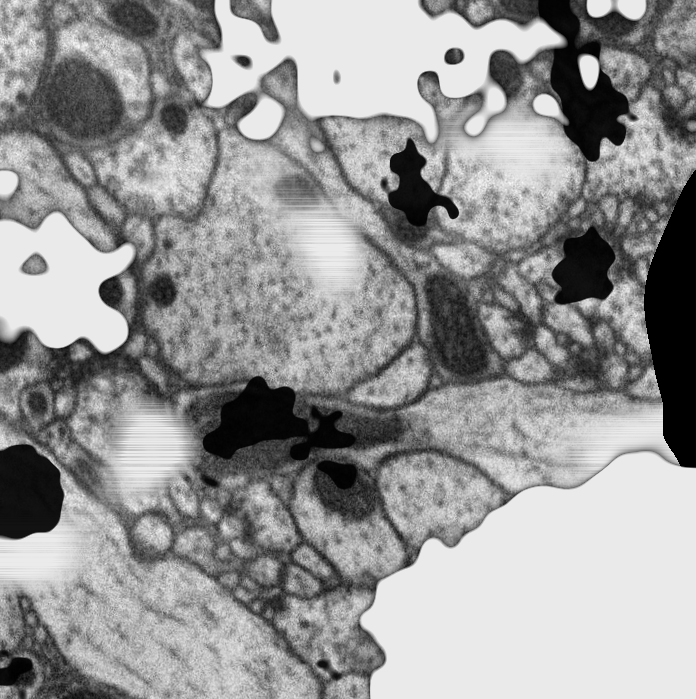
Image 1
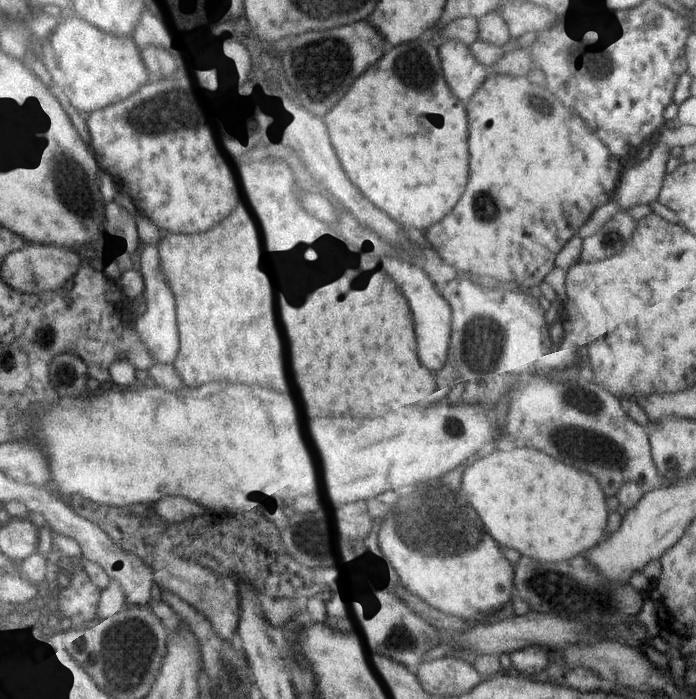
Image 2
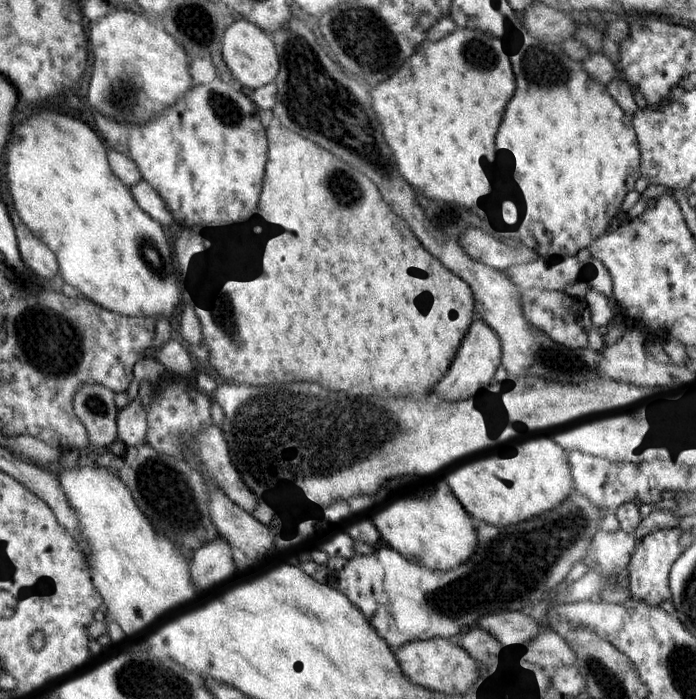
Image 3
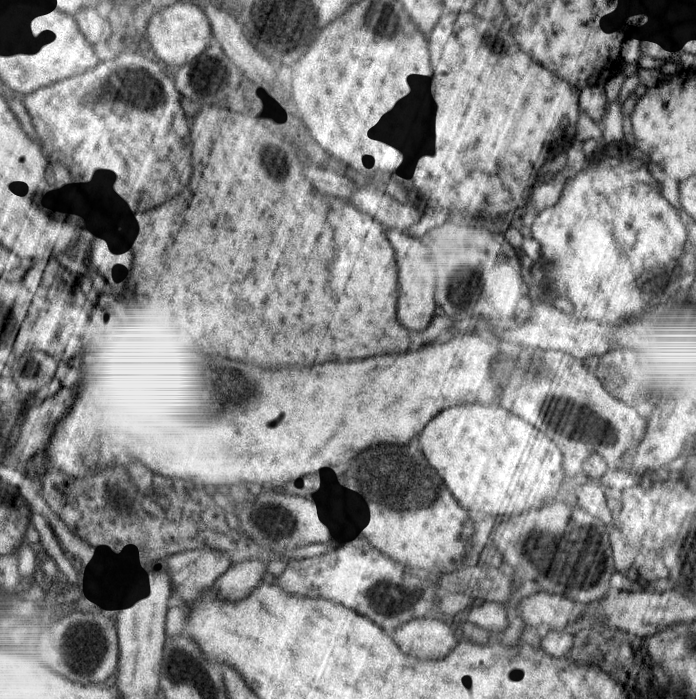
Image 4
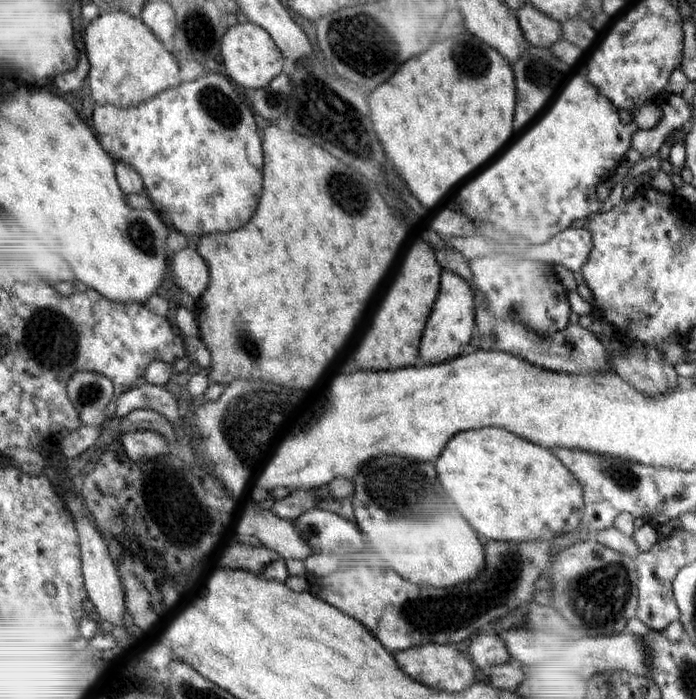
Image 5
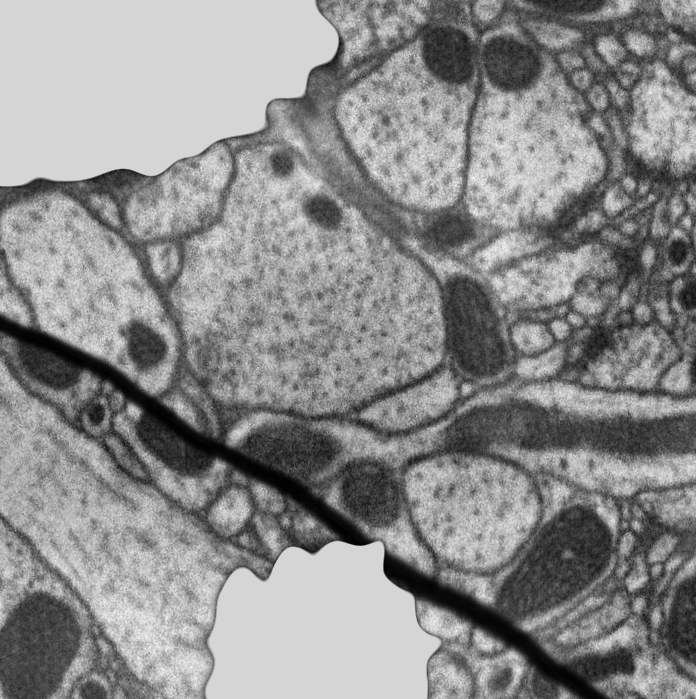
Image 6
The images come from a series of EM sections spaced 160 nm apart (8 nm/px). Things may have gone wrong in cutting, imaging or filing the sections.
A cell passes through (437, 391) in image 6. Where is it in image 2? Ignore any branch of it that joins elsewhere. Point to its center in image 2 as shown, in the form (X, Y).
(434, 316)

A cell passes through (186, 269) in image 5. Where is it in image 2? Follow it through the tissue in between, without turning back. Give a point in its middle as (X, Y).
(159, 329)

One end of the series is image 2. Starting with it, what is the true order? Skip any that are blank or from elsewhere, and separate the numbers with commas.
2, 4, 5, 3, 1, 6

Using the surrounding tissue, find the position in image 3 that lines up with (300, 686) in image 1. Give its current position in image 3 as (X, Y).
(362, 654)

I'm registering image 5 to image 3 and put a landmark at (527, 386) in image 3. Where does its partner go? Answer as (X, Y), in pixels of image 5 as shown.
(505, 358)

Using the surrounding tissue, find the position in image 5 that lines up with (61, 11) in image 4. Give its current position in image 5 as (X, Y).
(135, 27)

